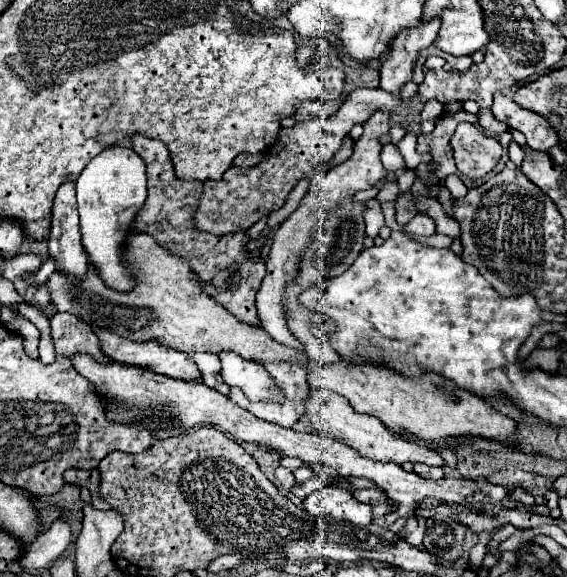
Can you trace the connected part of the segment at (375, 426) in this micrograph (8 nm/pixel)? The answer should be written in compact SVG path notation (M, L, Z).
M310 389L308 391L308 399L306 399L306 417L310 419L310 423L314 425L314 429L318 431L324 431L326 435L342 441L344 445L356 449L362 457L368 457L368 459L374 459L374 461L382 461L382 463L426 463L426 465L440 465L444 467L444 459L438 451L422 445L422 443L414 443L414 441L408 441L392 431L388 431L380 419L372 417L372 415L362 415L362 413L356 413L352 409L352 405L346 401L346 397L334 393L334 391L320 391L320 389Z

